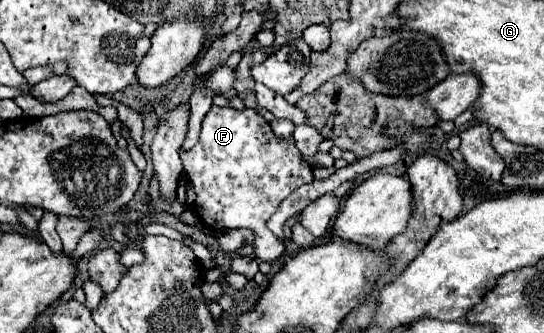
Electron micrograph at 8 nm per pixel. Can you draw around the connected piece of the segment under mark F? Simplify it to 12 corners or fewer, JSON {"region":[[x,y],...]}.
{"region":[[214,105],[182,155],[194,211],[250,227],[260,261],[266,221],[314,181],[294,137],[254,109]]}

